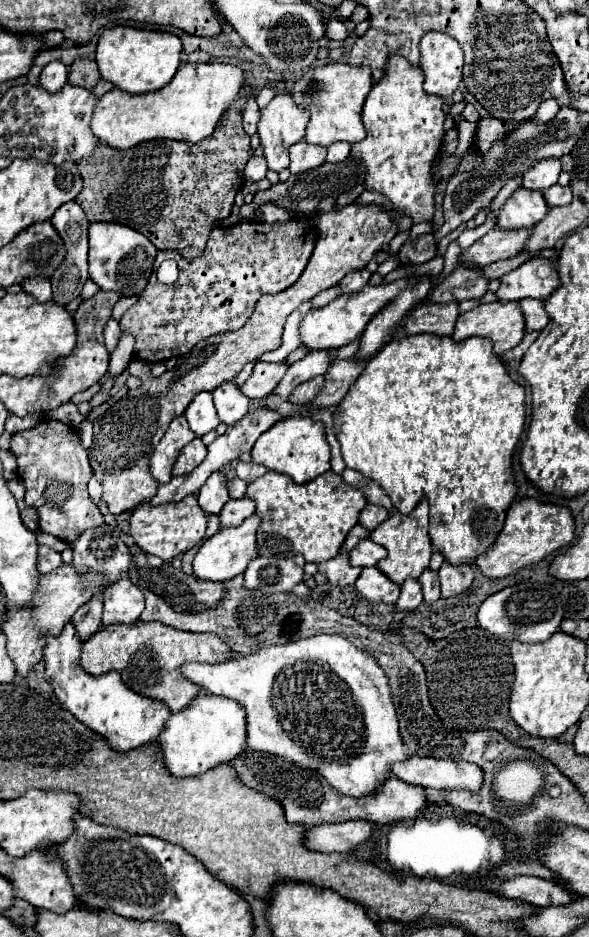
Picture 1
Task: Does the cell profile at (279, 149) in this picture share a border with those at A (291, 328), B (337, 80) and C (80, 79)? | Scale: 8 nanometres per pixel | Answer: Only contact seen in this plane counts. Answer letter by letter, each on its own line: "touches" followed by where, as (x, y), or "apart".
A: apart
B: touches (302, 106)
C: apart

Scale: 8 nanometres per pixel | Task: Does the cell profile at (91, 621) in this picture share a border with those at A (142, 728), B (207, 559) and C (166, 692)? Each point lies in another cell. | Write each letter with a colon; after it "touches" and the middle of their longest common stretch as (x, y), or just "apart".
A: touches (75, 630)
B: apart
C: touches (91, 634)

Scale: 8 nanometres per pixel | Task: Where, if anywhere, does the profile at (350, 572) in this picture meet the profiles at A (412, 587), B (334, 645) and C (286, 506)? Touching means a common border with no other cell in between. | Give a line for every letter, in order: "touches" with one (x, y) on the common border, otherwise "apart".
A: apart
B: apart
C: touches (329, 558)

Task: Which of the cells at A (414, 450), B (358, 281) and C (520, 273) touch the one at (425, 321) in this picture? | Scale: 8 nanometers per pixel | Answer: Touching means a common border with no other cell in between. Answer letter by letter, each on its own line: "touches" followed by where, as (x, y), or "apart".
A: touches (427, 332)
B: apart
C: apart

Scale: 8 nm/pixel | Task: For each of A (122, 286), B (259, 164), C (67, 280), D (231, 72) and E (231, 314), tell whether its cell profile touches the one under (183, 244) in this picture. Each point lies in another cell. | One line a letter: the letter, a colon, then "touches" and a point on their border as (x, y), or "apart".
A: touches (132, 228)
B: touches (244, 166)
C: touches (83, 211)
D: touches (167, 138)
E: touches (191, 258)

